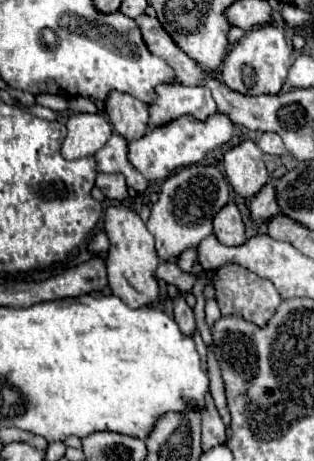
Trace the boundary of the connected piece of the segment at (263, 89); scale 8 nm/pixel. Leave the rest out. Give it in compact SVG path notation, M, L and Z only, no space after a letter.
M263 25L247 31L225 55L223 59L223 81L233 91L241 91L243 95L275 95L285 83L285 75L291 67L291 49L285 41L283 29L275 25Z

